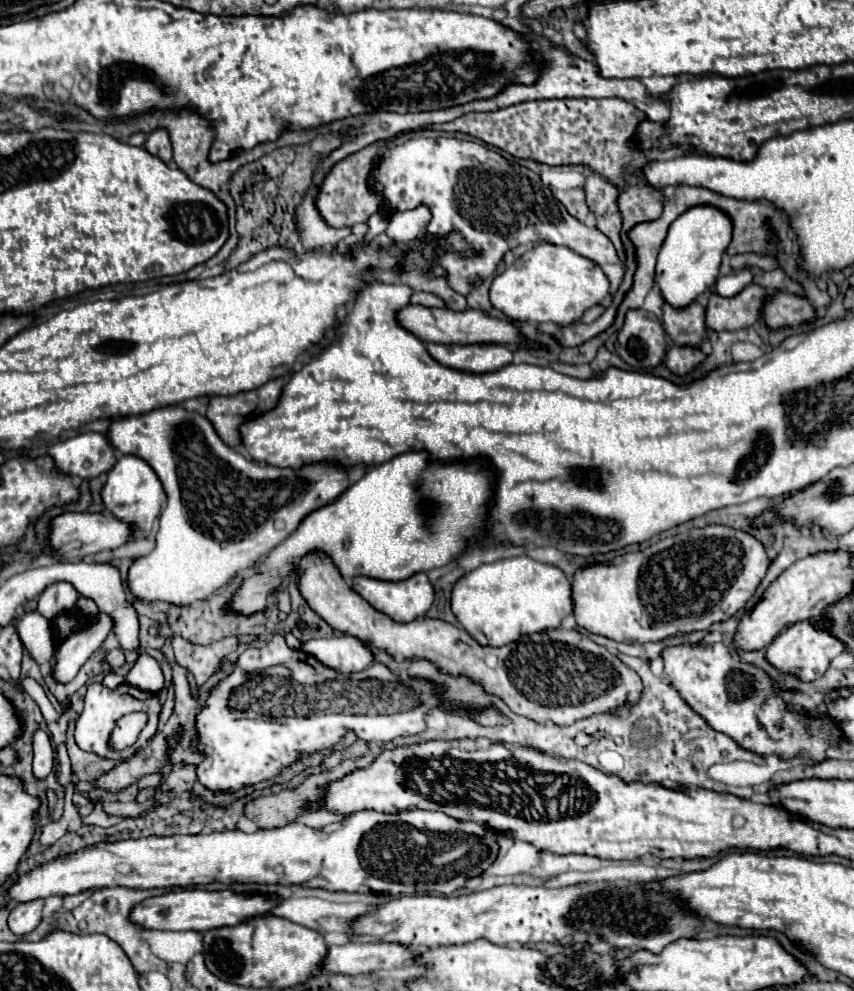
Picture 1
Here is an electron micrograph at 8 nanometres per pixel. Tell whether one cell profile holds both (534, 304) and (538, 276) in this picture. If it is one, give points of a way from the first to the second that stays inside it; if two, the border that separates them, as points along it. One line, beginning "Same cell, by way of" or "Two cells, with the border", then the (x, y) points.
Same cell, by way of (531, 286)

